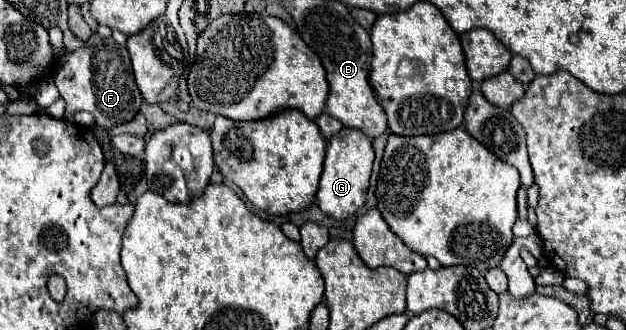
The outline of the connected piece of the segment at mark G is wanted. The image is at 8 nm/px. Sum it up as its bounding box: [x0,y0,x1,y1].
[317,128,375,220]

